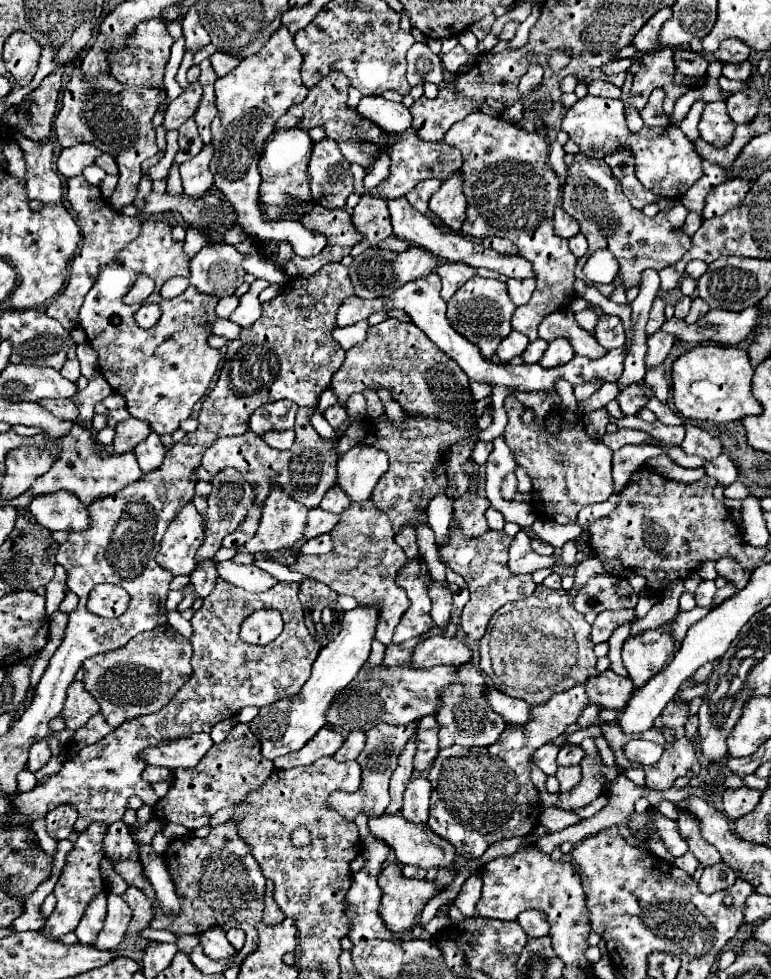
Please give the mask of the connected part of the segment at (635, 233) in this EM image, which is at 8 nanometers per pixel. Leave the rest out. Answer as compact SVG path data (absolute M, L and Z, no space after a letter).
M578 153L574 157L574 163L568 167L562 209L578 221L580 233L588 239L588 252L577 259L574 274L587 285L595 286L604 297L612 295L614 285L591 283L582 271L588 257L596 249L608 249L616 255L616 259L620 261L620 281L624 289L630 289L640 285L642 271L660 271L668 265L674 265L692 247L690 235L684 233L684 219L688 215L688 209L682 203L676 203L672 209L660 211L654 219L650 219L642 211L632 209L630 201L620 193L620 183L616 181L616 177L612 177L612 171L604 161L588 159L582 153Z

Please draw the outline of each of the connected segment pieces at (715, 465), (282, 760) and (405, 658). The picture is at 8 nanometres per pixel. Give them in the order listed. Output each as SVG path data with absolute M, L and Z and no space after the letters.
M722 453L718 459L706 461L704 471L706 471L706 475L716 477L718 483L722 483L722 485L730 485L730 483L734 483L738 479L738 471L736 471L732 459L726 453Z
M324 727L320 729L320 733L316 733L316 737L312 737L312 741L308 741L308 745L304 745L304 749L300 749L298 753L288 753L284 757L276 757L274 765L278 769L292 769L292 767L302 767L302 765L312 765L316 759L324 757L324 755L334 755L344 743L344 737L334 731L332 727Z
M414 637L414 639L408 639L400 645L390 643L386 646L386 665L392 667L392 665L404 665L412 659L414 655L414 649L416 645L424 641L424 637Z

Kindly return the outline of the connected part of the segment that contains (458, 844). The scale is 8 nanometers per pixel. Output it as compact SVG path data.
M580 683L532 707L524 725L508 725L490 747L440 749L428 773L432 783L428 827L450 841L460 855L470 857L482 857L496 841L528 835L538 825L542 811L538 791L530 781L530 757L538 747L558 739L568 725L578 723L582 709L590 703L586 687Z

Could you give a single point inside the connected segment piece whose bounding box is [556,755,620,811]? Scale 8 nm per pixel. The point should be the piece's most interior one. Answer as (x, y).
(595, 774)

